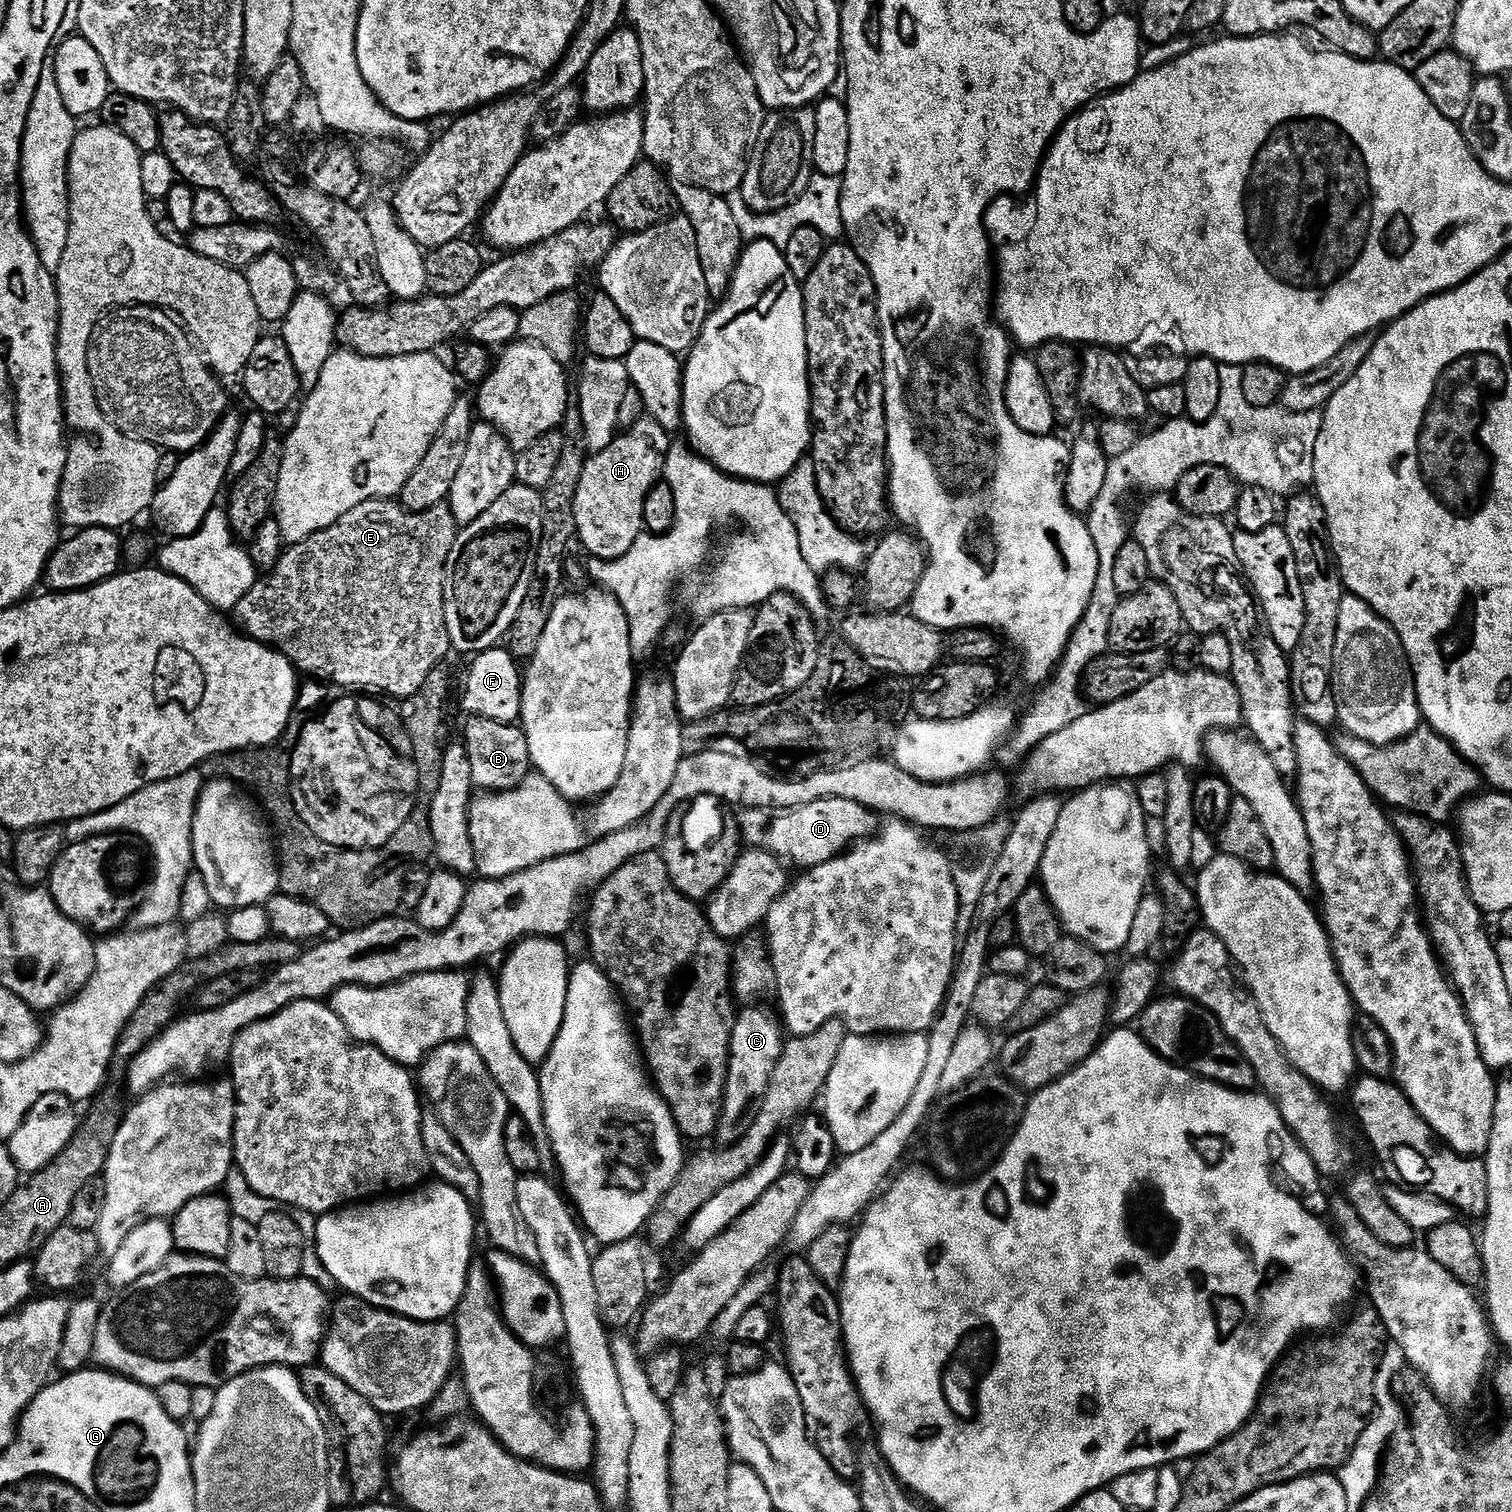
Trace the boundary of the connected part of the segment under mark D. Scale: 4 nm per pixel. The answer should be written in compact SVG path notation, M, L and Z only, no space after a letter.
M833 796L797 808L746 808L739 814L740 839L749 849L769 852L789 865L797 864L800 870L811 870L835 860L853 844L867 840L882 824L881 817L871 808L850 798Z

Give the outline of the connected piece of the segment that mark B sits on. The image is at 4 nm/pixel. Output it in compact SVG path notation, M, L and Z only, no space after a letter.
M481 716L471 717L464 728L462 743L470 758L472 783L481 793L505 792L516 788L533 771L530 758L530 746L526 746L526 734L523 727L516 724L494 722Z

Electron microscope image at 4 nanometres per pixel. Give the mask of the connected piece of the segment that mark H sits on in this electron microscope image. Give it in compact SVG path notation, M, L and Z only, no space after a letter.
M645 416L636 421L630 429L617 435L610 446L593 453L587 459L574 500L574 516L577 539L579 543L582 542L591 557L604 560L618 559L632 548L632 544L643 533L646 498L663 475L671 443L670 433L664 427L659 426L656 420Z

